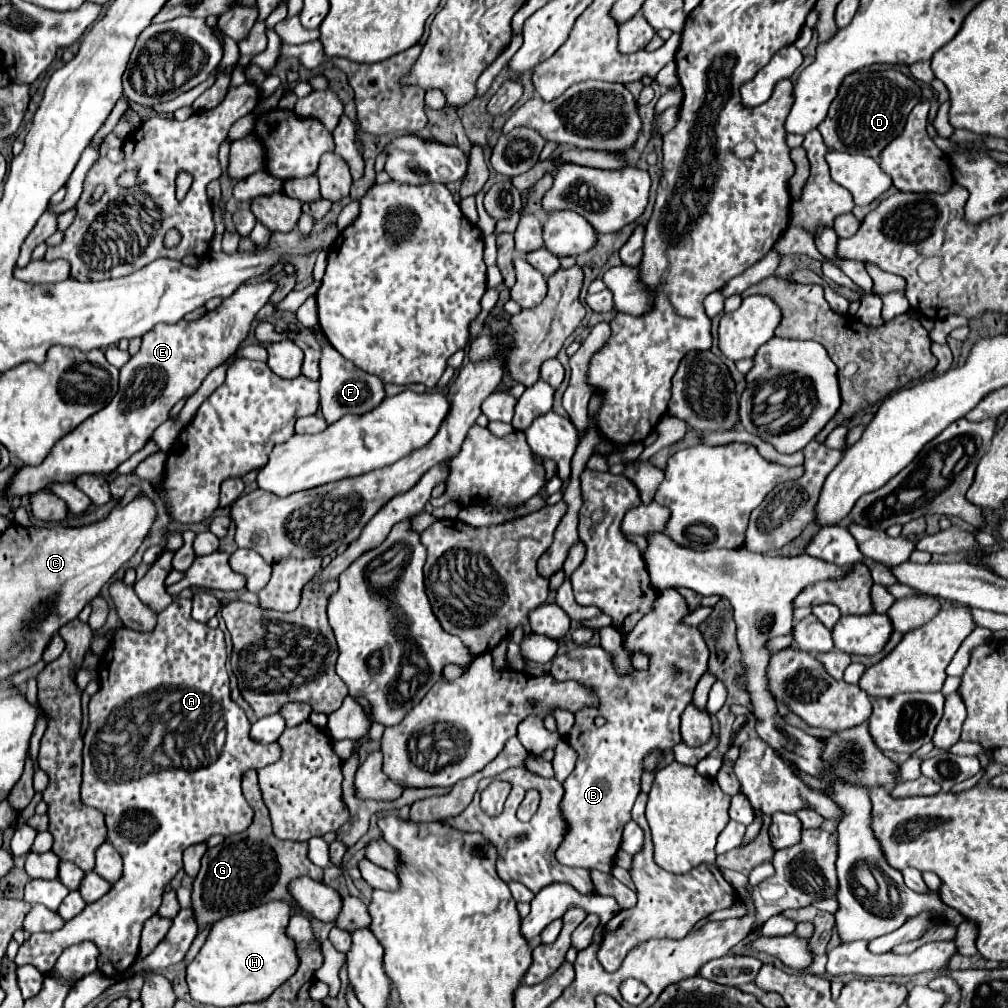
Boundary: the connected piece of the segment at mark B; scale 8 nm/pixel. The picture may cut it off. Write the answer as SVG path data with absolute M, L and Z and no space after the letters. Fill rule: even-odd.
M662 590L656 600L656 610L644 616L636 628L626 638L626 650L644 650L650 654L650 668L646 672L634 670L630 676L618 676L610 656L600 646L576 646L564 656L556 656L552 660L550 674L558 680L578 680L586 686L594 686L600 694L600 708L590 710L584 708L576 712L576 724L566 736L566 742L578 752L578 762L574 772L564 782L564 798L562 798L562 812L564 818L570 824L570 830L562 842L562 846L556 850L556 860L564 866L572 868L590 868L600 872L610 872L614 856L620 848L622 840L622 828L630 820L630 810L634 806L634 800L640 792L640 776L642 776L642 760L654 750L672 750L680 738L680 716L684 708L692 702L694 688L700 680L700 676L708 668L708 646L700 634L698 628L682 624L682 618L688 616L692 610L688 610L688 604L684 604L684 598L676 590ZM604 716L606 724L602 728L594 726L594 718Z

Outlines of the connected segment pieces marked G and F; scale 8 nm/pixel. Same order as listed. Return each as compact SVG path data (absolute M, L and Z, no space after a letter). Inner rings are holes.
M248 770L242 780L242 790L246 802L254 810L254 822L248 830L224 838L222 844L208 848L202 858L202 868L194 880L192 888L192 910L202 926L214 924L224 916L272 902L290 900L288 884L298 876L310 876L312 880L322 880L322 868L308 860L308 842L278 840L272 834L272 824L268 810L262 802L258 778L254 770Z
M328 340L322 344L322 356L320 356L320 410L326 418L326 422L332 424L332 422L340 420L344 414L360 416L360 414L380 406L380 402L384 398L386 398L384 382L378 376L368 374L364 370L356 370L356 366L352 366L352 362L348 362L344 356L340 356L330 346Z

